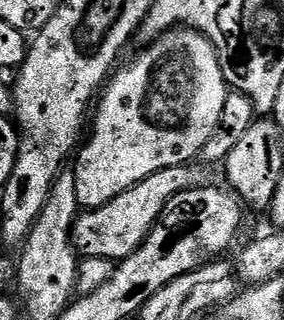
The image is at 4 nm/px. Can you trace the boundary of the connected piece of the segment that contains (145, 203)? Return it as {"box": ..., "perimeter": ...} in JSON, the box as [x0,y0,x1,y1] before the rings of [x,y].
{"box":[74,164,204,263],"perimeter":[[[193,164],[177,165],[162,169],[159,173],[148,175],[140,183],[133,185],[128,191],[116,195],[108,203],[89,211],[79,212],[74,220],[74,248],[83,258],[99,257],[111,263],[123,261],[142,246],[144,239],[158,222],[158,216],[164,211],[168,199],[175,197],[180,191],[193,189],[203,184],[204,178]]]}

